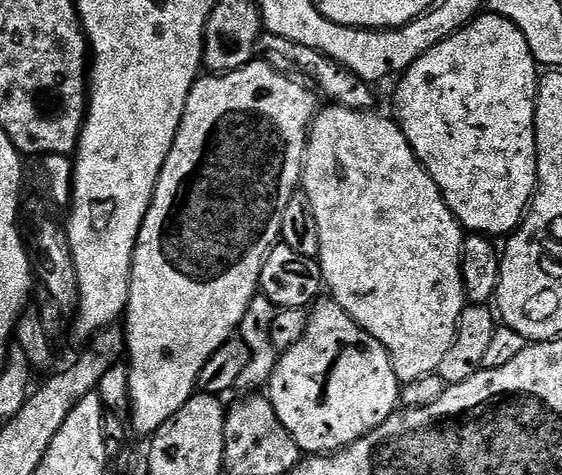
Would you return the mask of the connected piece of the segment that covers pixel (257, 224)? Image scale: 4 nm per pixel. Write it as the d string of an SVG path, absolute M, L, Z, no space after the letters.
M259 58L253 59L252 63L233 72L201 75L190 90L180 129L174 138L174 146L162 166L162 174L158 178L152 201L146 210L142 230L138 234L132 259L128 309L122 317L122 325L124 324L122 344L123 347L124 344L128 347L128 396L132 399L132 424L130 420L132 432L133 430L141 432L144 438L148 438L167 420L174 418L174 414L178 414L178 410L182 410L182 406L186 406L186 402L190 402L190 398L196 395L202 366L206 366L206 362L214 358L214 350L218 350L218 346L222 346L237 335L242 318L246 314L246 306L250 306L250 302L260 292L262 266L272 247L280 240L286 206L290 206L290 198L301 187L304 155L308 149L308 134L317 111L317 97L309 89L298 80L291 80L278 74L278 70L274 70Z

